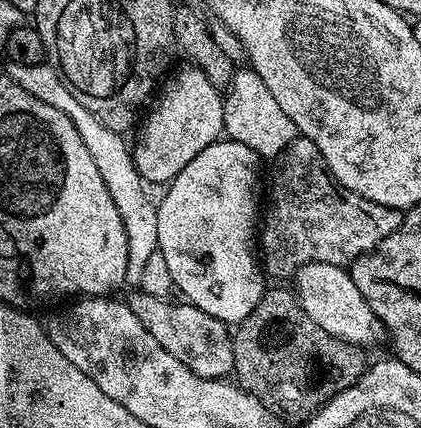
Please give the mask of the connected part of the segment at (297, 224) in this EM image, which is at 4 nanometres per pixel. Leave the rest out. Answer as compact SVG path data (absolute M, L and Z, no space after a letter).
M298 137L286 149L276 156L272 167L272 180L268 183L268 212L262 215L262 234L258 239L258 251L262 256L262 267L276 281L295 276L298 268L308 263L325 263L347 268L358 257L370 253L390 233L402 225L404 211L390 205L378 205L350 189L340 186L328 172L322 153L314 141Z

